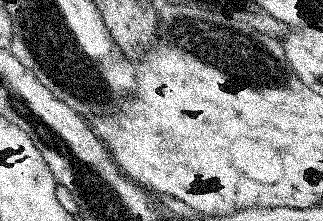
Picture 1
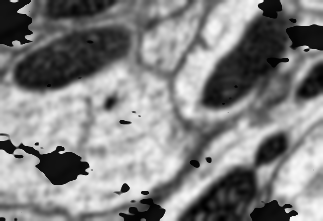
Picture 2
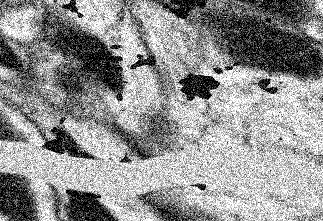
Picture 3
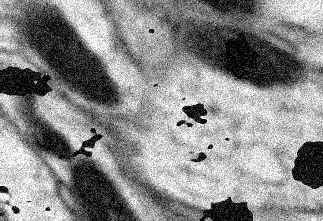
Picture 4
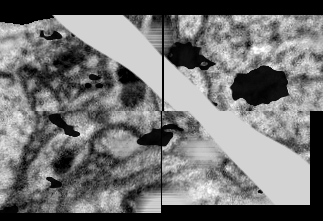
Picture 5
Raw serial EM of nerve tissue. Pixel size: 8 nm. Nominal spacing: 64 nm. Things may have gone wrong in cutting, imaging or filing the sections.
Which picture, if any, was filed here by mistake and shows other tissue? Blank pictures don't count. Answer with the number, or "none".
5

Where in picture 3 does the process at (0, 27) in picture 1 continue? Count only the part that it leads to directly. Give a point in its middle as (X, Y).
(24, 23)

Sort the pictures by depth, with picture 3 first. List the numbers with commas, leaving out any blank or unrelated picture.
3, 2, 4, 1

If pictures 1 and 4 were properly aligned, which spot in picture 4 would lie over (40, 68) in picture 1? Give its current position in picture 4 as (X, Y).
(47, 66)

